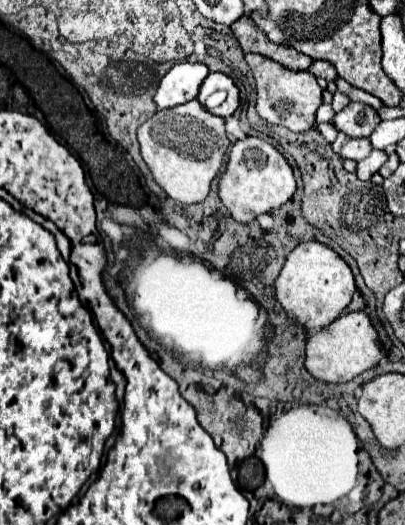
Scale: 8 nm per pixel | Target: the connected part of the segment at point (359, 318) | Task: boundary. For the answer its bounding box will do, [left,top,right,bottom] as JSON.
[306,311,386,383]

